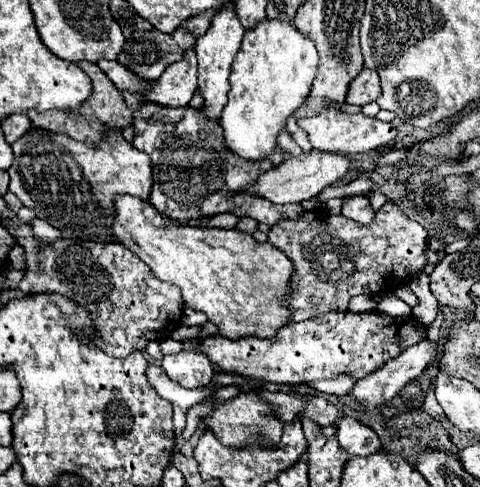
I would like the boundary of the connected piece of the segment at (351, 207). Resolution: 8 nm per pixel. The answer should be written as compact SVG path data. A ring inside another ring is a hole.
M348 196L342 204L342 216L368 225L374 220L375 213L366 196Z

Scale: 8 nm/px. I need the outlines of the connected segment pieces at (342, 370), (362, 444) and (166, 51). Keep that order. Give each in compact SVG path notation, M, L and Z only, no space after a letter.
M349 310L345 312L332 312L324 314L318 318L308 318L304 322L290 322L284 326L274 338L240 338L240 340L228 340L224 336L208 336L208 338L198 338L200 352L208 356L208 360L216 366L218 372L224 374L236 374L236 376L248 376L264 382L276 382L276 384L302 384L302 382L312 382L312 380L322 380L322 378L338 378L342 374L352 376L354 380L366 378L380 366L384 366L388 360L398 358L408 346L414 346L416 342L422 342L426 338L424 326L416 322L416 318L410 316L388 316L382 312L353 313Z
M342 418L338 422L336 438L338 438L340 446L352 456L370 456L370 454L376 454L382 450L382 444L380 444L380 438L376 436L376 432L364 424L360 424L354 418Z
M182 26L174 32L174 34L162 34L158 30L148 30L148 32L134 32L132 38L126 40L124 50L118 56L118 62L122 66L126 66L128 70L132 70L134 74L142 76L142 78L160 78L160 74L172 64L178 62L186 50L192 50L196 44L196 38L184 30Z

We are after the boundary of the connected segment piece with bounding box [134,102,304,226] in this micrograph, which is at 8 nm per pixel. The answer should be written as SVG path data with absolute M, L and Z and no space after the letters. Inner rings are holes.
M140 102L138 108L134 110L134 148L146 152L152 160L152 172L154 172L154 186L152 186L152 194L150 194L150 202L152 206L174 220L198 220L200 216L214 216L214 214L222 214L222 212L230 212L236 214L238 218L254 218L262 224L274 226L276 222L280 222L282 218L300 218L300 214L304 212L300 204L272 204L266 202L264 198L258 196L250 196L250 194L234 194L238 188L248 186L250 182L256 182L256 178L260 176L260 172L270 170L272 166L278 166L280 162L286 160L286 154L276 148L274 154L270 158L266 158L262 164L260 162L248 162L238 158L236 154L232 154L226 146L224 146L224 136L222 136L222 126L218 122L210 122L204 118L202 110L192 110L190 106L184 108L164 108L152 102Z

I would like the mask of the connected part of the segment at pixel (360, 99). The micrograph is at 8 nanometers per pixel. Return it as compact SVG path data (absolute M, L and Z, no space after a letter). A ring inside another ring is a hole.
M364 68L356 76L356 80L352 80L352 86L348 88L348 94L346 94L346 102L356 104L356 106L364 106L368 102L374 102L380 96L380 92L382 90L380 90L376 70Z

